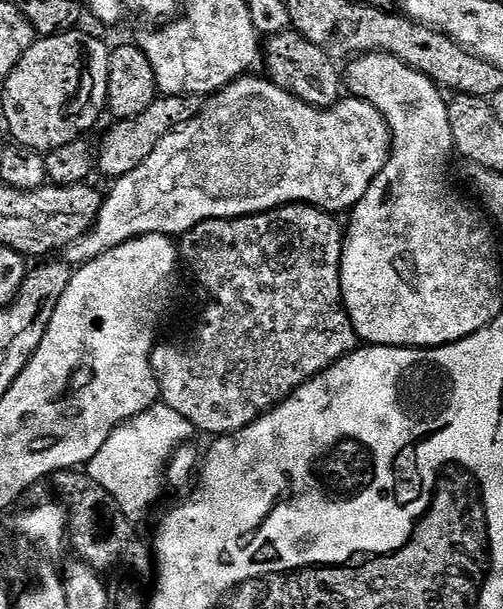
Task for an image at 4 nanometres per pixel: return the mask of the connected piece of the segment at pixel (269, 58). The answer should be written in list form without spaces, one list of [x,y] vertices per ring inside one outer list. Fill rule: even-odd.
[[[294,29],[270,36],[262,48],[261,59],[267,62],[266,74],[271,82],[313,107],[331,107],[344,94],[345,79],[340,64],[317,49],[313,41],[305,41],[305,37],[301,37]]]

